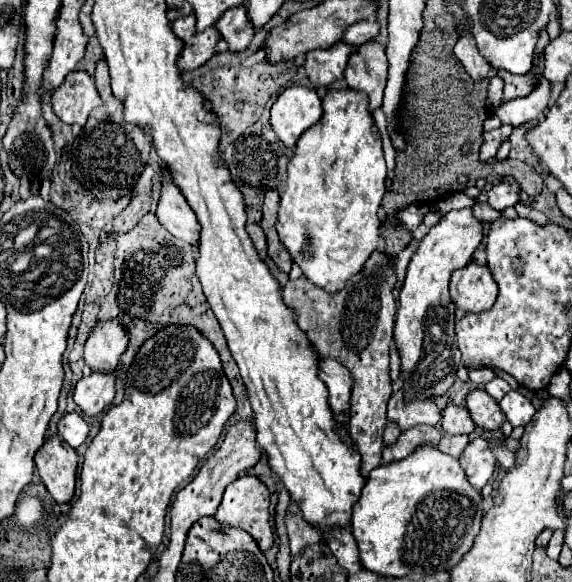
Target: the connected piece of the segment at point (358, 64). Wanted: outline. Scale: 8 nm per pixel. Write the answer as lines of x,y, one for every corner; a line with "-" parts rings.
377,42
359,46
349,58
345,80
351,90
329,90
323,98
321,120
305,130
295,146
275,226
281,244
303,276
325,292
343,288
379,246
379,206
385,194
387,166
371,112
381,106
387,84
385,48

